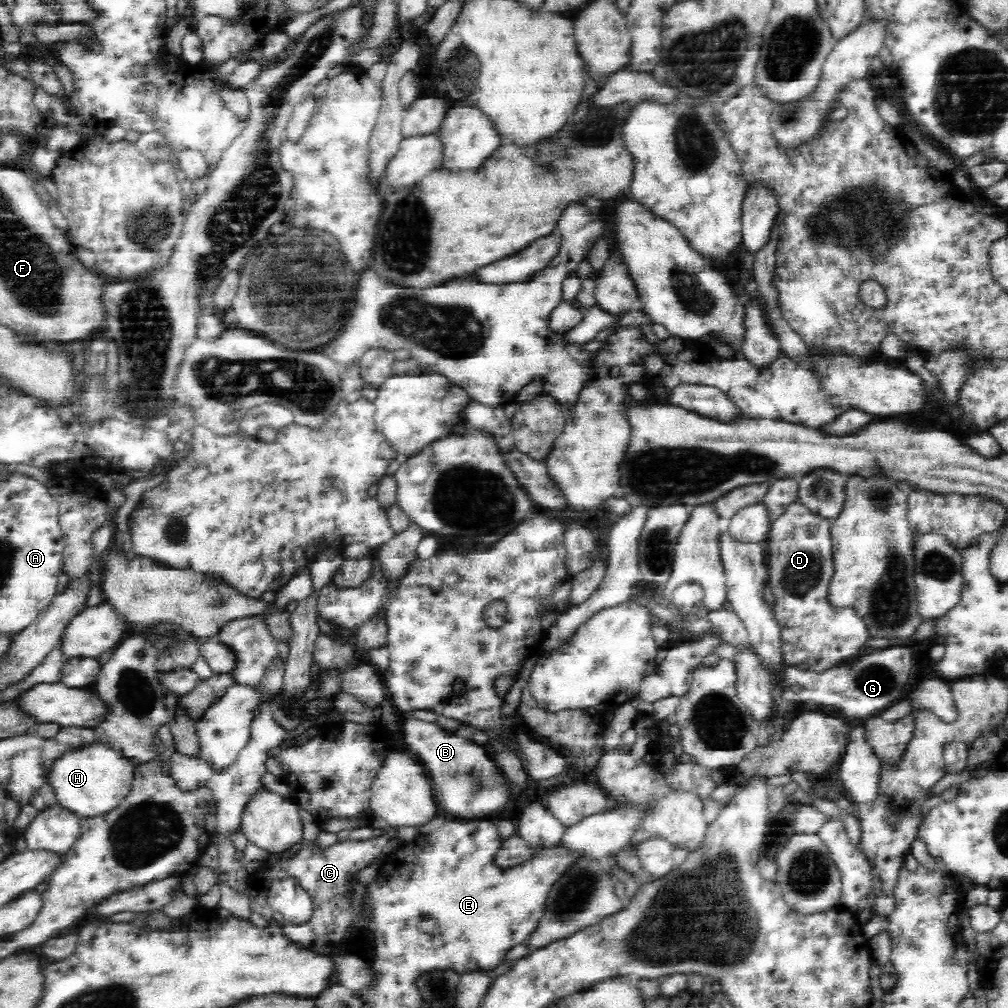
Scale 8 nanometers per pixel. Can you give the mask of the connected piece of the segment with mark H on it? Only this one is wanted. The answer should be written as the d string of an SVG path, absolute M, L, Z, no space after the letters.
M98 742L64 751L52 761L46 784L53 790L58 806L76 816L94 818L102 816L120 804L128 796L134 782L134 767L119 752Z

